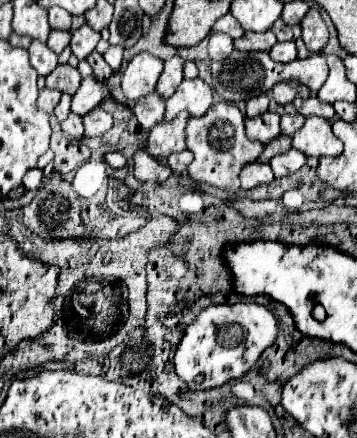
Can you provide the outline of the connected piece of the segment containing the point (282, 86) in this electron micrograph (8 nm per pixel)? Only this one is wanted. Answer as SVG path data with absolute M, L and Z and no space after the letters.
M283 80L283 82L277 82L271 90L271 96L279 102L279 104L291 104L297 96L301 96L303 100L311 96L311 90L301 84L299 80Z

